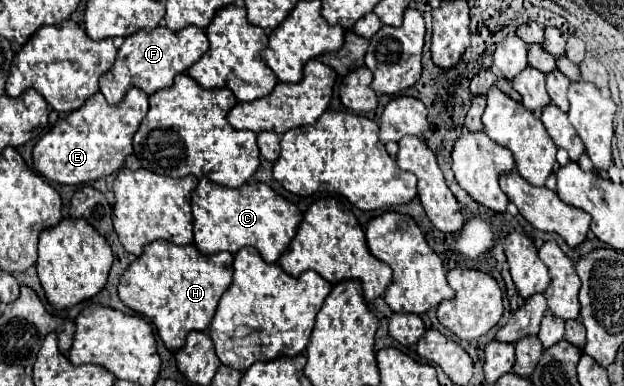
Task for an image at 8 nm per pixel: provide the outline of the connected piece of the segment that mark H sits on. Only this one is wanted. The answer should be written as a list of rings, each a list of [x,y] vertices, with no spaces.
[[[164,239],[152,241],[144,253],[122,273],[118,283],[120,301],[150,319],[160,339],[172,351],[180,349],[190,331],[206,331],[216,311],[220,295],[232,281],[232,261],[228,253],[200,255],[196,247],[176,245]]]

